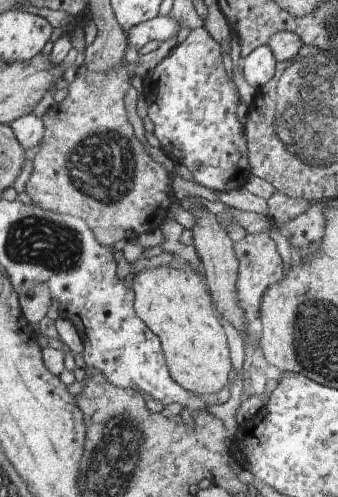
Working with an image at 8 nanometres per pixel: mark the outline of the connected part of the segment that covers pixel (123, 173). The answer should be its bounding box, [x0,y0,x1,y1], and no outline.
[25,61,179,247]

